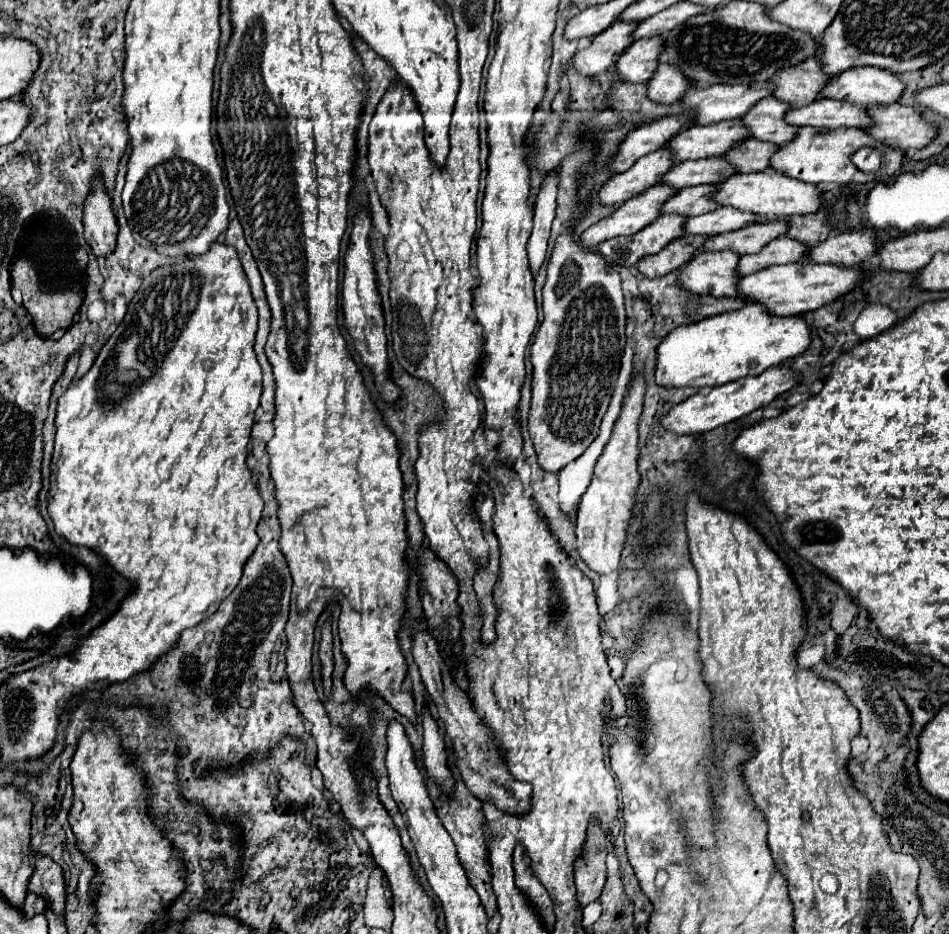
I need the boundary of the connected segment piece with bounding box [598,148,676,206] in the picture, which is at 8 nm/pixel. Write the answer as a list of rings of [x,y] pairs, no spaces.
[[[660,148],[644,158],[640,158],[630,170],[614,176],[604,188],[598,192],[602,204],[622,204],[630,196],[638,196],[638,192],[644,192],[656,184],[660,184],[660,176],[668,172],[676,164],[672,160],[672,152],[668,148]]]

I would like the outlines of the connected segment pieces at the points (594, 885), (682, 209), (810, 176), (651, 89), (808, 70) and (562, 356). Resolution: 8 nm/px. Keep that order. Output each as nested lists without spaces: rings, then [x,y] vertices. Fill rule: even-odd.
[[[592,822],[582,857],[574,866],[576,899],[581,908],[600,898],[606,882],[606,856],[610,852],[610,846],[612,842],[604,834],[604,830],[596,822]]]
[[[702,184],[702,186],[692,186],[676,192],[662,208],[664,214],[682,214],[686,218],[692,218],[696,214],[712,212],[716,210],[718,204],[712,204],[712,184]]]
[[[804,126],[800,128],[796,140],[784,144],[770,160],[772,168],[778,170],[778,172],[784,172],[796,180],[802,180],[802,182],[812,182],[812,184],[820,184],[820,182],[834,182],[834,184],[866,184],[866,182],[876,182],[880,178],[886,178],[886,176],[892,176],[896,174],[902,164],[904,164],[904,154],[900,150],[894,150],[894,148],[888,148],[884,146],[882,142],[874,140],[868,132],[860,130],[860,128],[844,128],[844,132],[836,130],[836,132],[830,132],[830,130],[818,130],[818,128],[810,128],[810,126]],[[864,146],[870,146],[870,148],[878,148],[882,152],[882,166],[878,172],[874,174],[866,174],[866,172],[860,172],[854,162],[852,162],[852,154]]]
[[[660,64],[654,78],[648,82],[648,96],[656,102],[676,104],[692,84],[694,82],[688,80],[688,76],[684,76],[684,72],[674,64]]]
[[[810,58],[798,66],[786,68],[776,78],[774,96],[792,106],[804,106],[822,96],[824,86],[830,82],[830,74],[822,72],[818,58]]]
[[[574,226],[566,228],[566,232],[556,238],[550,262],[546,266],[546,284],[542,288],[544,320],[536,332],[534,344],[530,346],[532,400],[528,430],[538,454],[538,464],[546,472],[560,472],[566,464],[580,458],[598,436],[600,422],[614,394],[626,344],[626,312],[620,288],[620,274],[600,254],[578,246],[572,238],[572,232]]]

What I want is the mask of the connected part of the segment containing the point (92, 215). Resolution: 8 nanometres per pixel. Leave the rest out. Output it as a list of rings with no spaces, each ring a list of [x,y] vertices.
[[[100,180],[94,182],[94,192],[84,206],[84,234],[96,258],[106,258],[116,248],[118,224],[112,212],[112,200]]]

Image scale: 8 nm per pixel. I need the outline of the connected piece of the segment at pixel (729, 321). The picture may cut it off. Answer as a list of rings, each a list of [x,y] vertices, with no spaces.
[[[756,304],[744,306],[734,312],[724,312],[718,316],[710,316],[700,320],[698,324],[688,324],[672,330],[664,342],[658,346],[658,366],[656,366],[656,382],[662,386],[722,386],[726,382],[744,378],[744,376],[760,376],[764,370],[772,366],[780,366],[784,360],[804,354],[812,342],[810,326],[800,316],[768,316],[764,308],[756,308]]]

